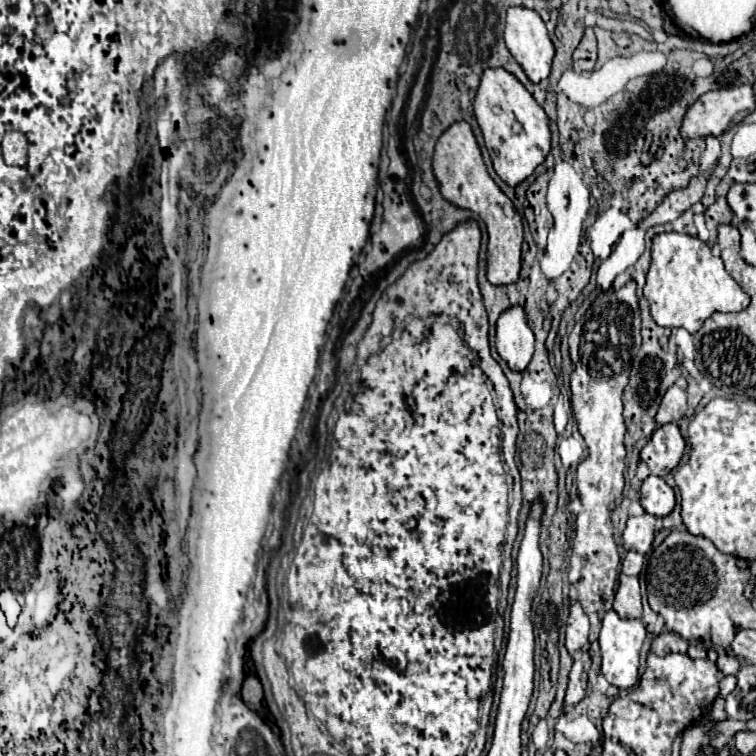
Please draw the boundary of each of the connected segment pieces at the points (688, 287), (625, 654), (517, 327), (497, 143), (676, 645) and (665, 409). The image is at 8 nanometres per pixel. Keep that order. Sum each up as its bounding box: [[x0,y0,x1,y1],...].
[[644,234,750,334],[600,610,646,688],[496,306,534,372],[474,68,550,188],[652,632,688,656],[656,384,686,424]]

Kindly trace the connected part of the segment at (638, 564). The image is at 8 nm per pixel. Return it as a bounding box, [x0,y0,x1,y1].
[622,552,644,576]

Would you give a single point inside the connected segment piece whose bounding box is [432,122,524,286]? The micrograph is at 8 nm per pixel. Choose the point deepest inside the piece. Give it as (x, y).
(458, 166)

